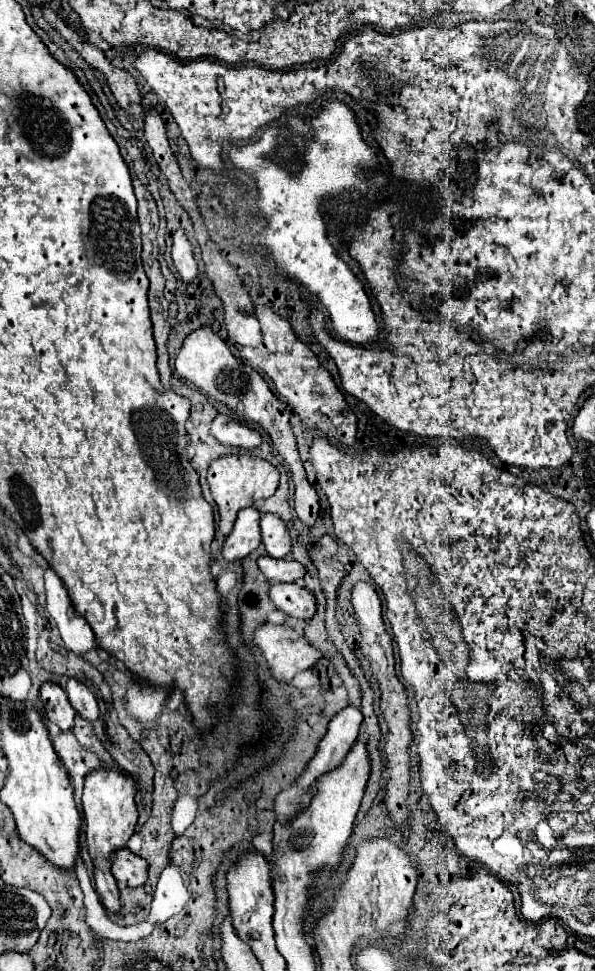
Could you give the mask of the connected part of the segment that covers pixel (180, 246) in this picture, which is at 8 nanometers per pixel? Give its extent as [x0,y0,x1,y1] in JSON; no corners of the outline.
[171,228,197,284]

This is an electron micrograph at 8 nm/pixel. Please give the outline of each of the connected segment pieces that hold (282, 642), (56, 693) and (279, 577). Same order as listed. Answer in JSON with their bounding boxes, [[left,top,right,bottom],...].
[[255,624,323,682],[41,682,75,732],[259,556,307,582]]

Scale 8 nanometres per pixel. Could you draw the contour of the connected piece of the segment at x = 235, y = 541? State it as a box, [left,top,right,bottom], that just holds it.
[223,506,261,562]

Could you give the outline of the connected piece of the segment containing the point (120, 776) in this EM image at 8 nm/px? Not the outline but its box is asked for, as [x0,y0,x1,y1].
[81,768,137,912]

